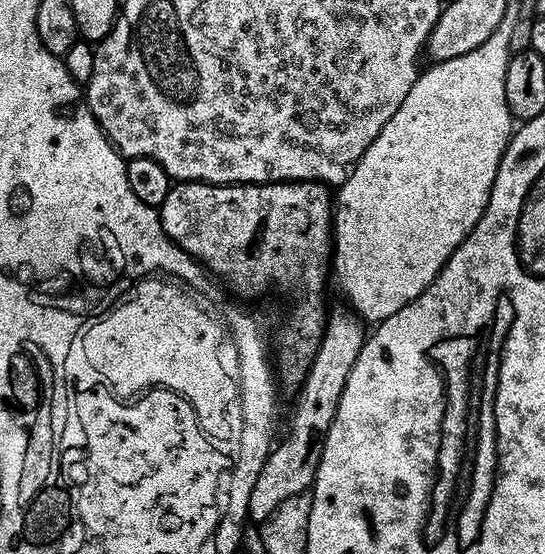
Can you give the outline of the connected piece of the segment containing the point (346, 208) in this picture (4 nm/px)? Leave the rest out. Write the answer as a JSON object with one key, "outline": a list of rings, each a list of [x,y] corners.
{"outline":[[[508,16],[502,19],[500,27],[493,32],[493,35],[484,44],[474,48],[472,52],[456,56],[445,62],[429,65],[429,70],[427,67],[417,77],[410,92],[404,95],[398,112],[394,112],[394,116],[390,116],[390,120],[386,120],[386,124],[380,129],[378,137],[372,141],[370,148],[366,148],[366,152],[352,167],[352,173],[348,175],[348,179],[341,182],[335,191],[334,253],[330,258],[330,266],[333,271],[336,269],[336,282],[340,285],[341,292],[349,298],[347,301],[350,303],[351,309],[355,310],[365,323],[379,324],[384,322],[390,316],[394,316],[394,312],[398,312],[398,308],[410,304],[410,300],[417,298],[440,275],[441,268],[448,263],[448,257],[458,249],[464,237],[476,227],[486,208],[496,173],[500,167],[500,161],[514,133],[514,119],[508,111],[506,88],[504,87],[506,68],[510,57],[508,45],[512,42],[511,20],[512,18]]]}

